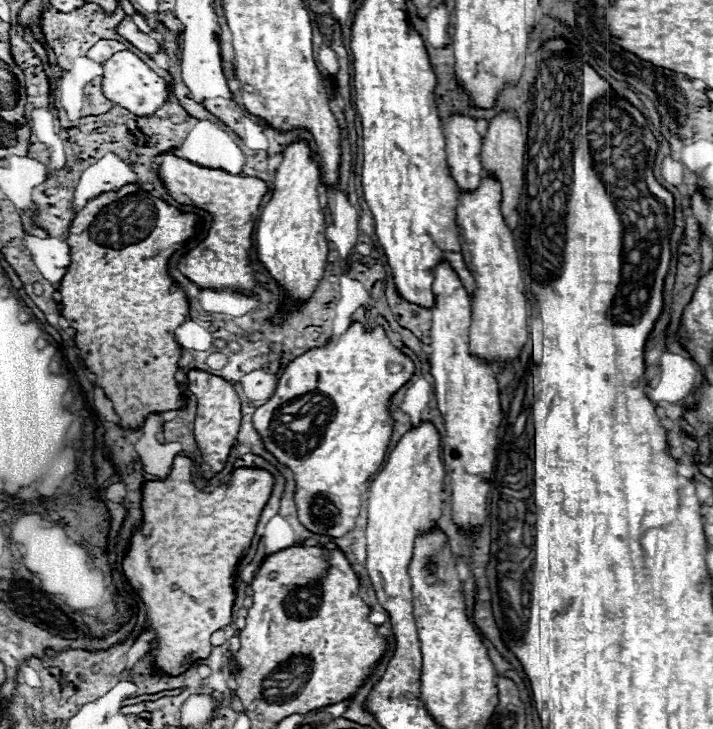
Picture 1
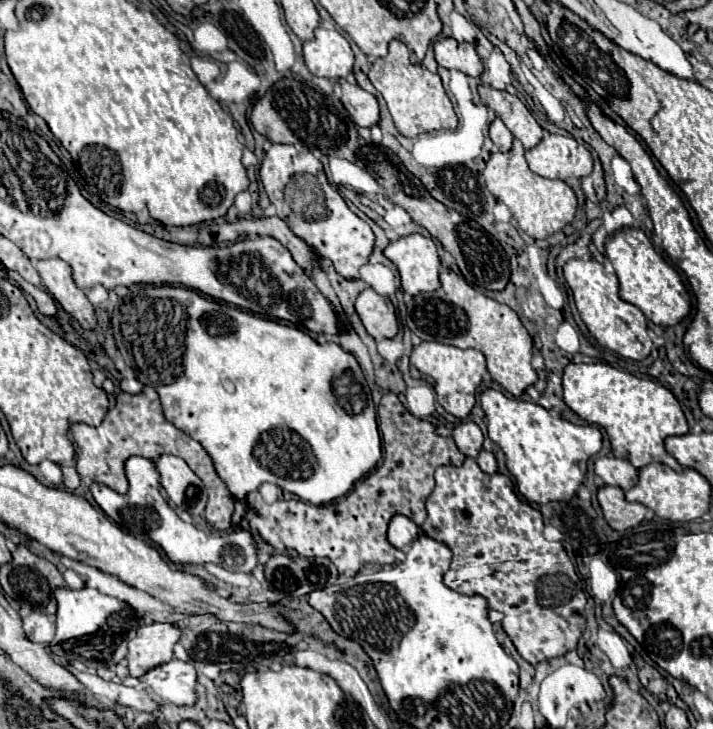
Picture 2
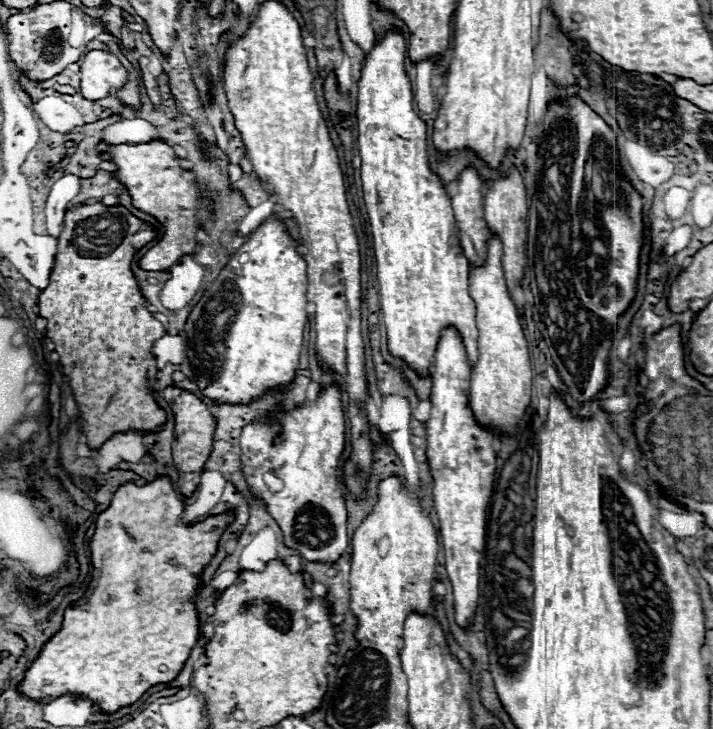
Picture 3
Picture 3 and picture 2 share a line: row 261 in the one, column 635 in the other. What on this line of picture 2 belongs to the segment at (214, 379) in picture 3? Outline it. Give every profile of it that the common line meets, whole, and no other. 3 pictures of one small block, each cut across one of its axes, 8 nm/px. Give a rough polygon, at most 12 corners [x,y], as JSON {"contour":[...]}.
{"contour":[[624,228],[606,242],[622,300],[658,326],[690,316],[680,274],[650,238]]}

